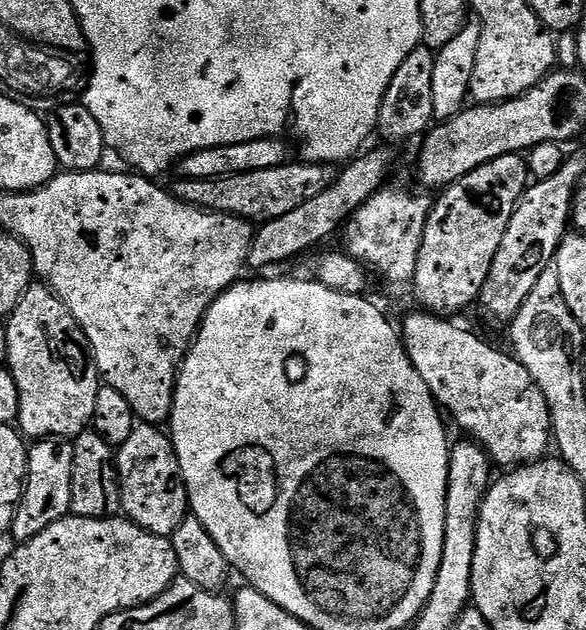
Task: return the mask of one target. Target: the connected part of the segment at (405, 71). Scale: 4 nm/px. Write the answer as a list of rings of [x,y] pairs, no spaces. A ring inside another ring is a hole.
[[[420,43],[409,50],[409,58],[397,66],[397,74],[393,74],[393,82],[385,90],[385,98],[381,102],[378,135],[387,140],[411,140],[422,137],[432,127],[433,114],[433,66],[436,49],[427,48]]]

